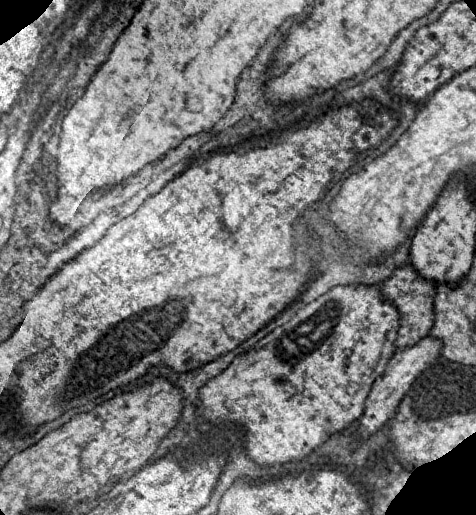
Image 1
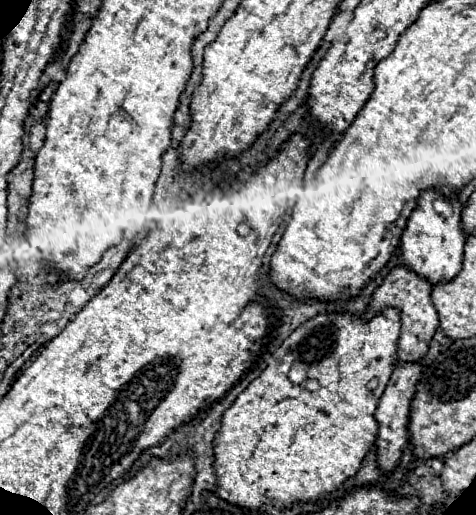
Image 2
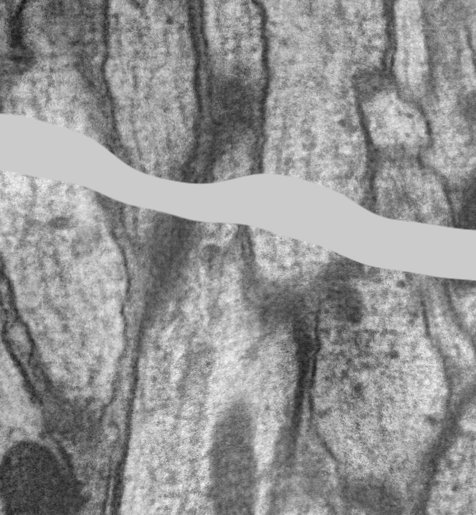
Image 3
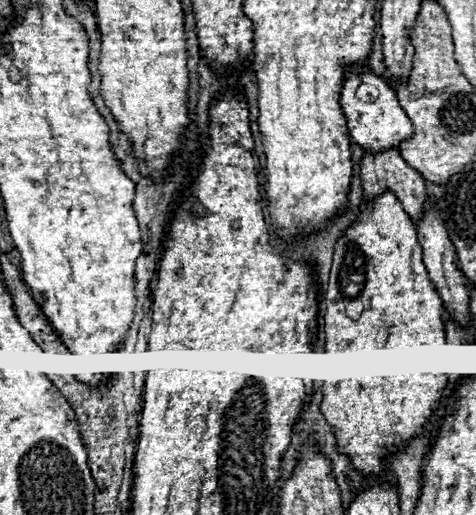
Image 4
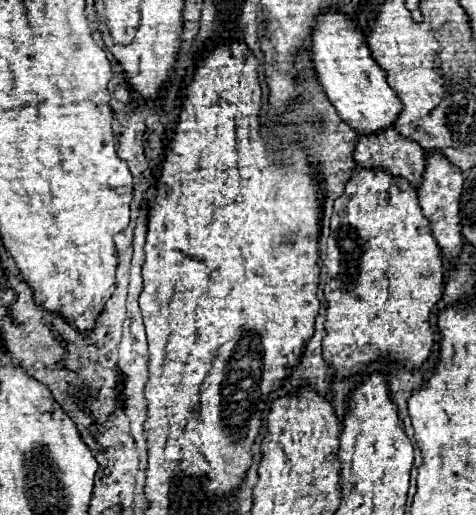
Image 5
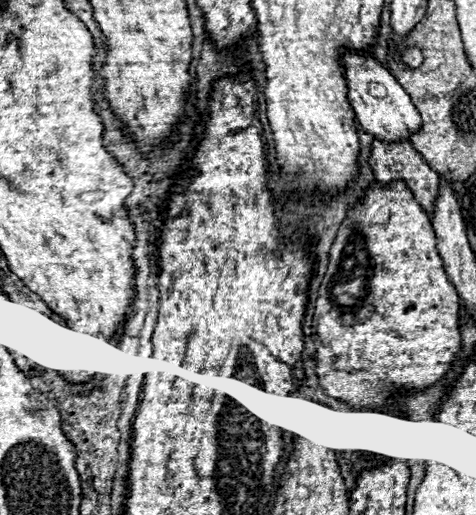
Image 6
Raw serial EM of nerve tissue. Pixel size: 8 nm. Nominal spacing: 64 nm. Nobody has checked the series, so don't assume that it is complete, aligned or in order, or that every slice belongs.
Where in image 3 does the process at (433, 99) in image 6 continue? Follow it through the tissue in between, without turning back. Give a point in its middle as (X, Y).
(460, 113)

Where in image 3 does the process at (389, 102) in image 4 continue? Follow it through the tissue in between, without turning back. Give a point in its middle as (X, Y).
(395, 126)

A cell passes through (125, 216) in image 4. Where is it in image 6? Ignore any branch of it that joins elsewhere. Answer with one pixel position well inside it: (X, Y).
(46, 201)

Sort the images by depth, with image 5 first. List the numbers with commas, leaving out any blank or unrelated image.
5, 1, 6, 4, 2, 3

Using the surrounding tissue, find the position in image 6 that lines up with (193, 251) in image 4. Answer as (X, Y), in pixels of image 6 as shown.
(198, 244)

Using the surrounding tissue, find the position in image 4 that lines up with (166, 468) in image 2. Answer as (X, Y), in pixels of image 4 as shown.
(305, 488)

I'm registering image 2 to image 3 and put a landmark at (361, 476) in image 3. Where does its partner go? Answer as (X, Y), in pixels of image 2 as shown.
(225, 499)

